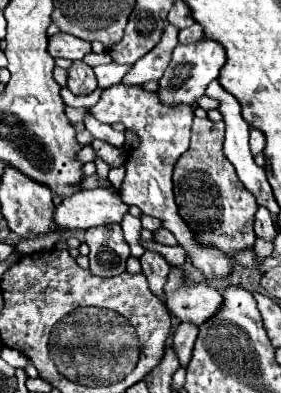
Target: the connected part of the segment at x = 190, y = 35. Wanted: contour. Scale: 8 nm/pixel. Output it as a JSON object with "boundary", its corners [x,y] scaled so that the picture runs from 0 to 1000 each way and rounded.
{"boundary":[[[687,61],[687,66],[673,66],[673,71],[658,71],[658,76],[637,81],[637,107],[644,112],[694,112],[715,97],[722,97],[722,76],[715,76],[708,61]]]}

